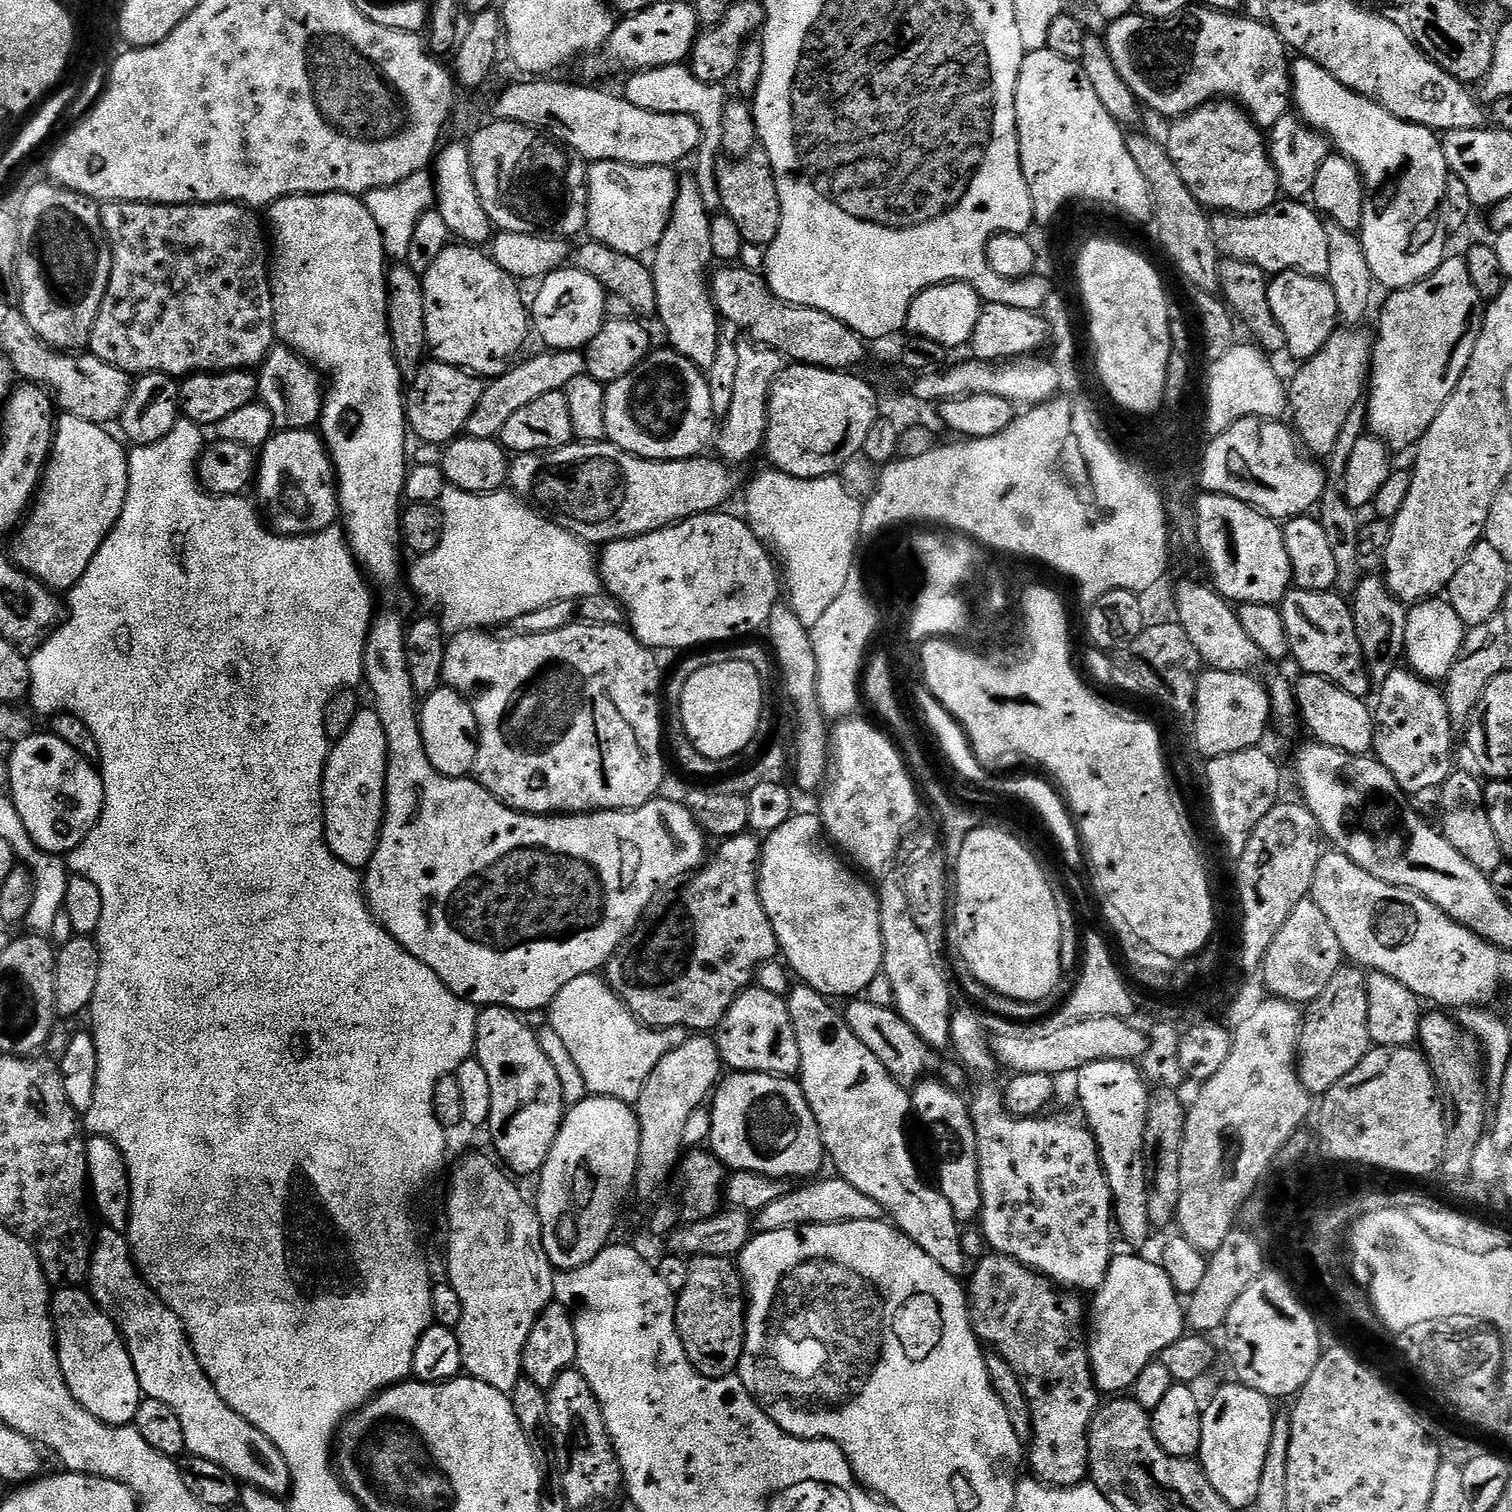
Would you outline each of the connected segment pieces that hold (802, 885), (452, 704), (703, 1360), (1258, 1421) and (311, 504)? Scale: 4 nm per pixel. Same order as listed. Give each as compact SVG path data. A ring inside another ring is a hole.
M793 814L789 820L782 822L782 826L778 826L778 830L767 833L760 849L758 875L762 906L774 926L776 940L780 944L779 955L785 956L783 959L787 967L795 975L797 972L803 983L829 998L856 998L867 993L864 991L875 982L876 976L878 980L884 967L884 939L880 925L881 897L876 896L875 890L866 881L859 880L864 878L857 875L829 847L819 815Z
M441 686L429 696L423 697L418 711L422 742L434 770L438 770L443 776L467 777L472 772L478 754L476 719L467 700L453 688Z
M693 1256L688 1260L690 1275L686 1286L676 1297L676 1329L688 1360L706 1378L720 1380L723 1376L733 1375L739 1369L744 1353L744 1335L746 1334L746 1289L740 1277L740 1269L727 1256Z
M1242 1383L1235 1387L1218 1389L1212 1401L1203 1405L1198 1459L1210 1486L1214 1486L1230 1506L1248 1510L1258 1498L1258 1482L1262 1479L1262 1466L1266 1466L1266 1450L1270 1450L1274 1401Z
M277 431L258 452L258 471L254 481L260 491L259 503L272 519L271 527L282 536L312 536L333 527L338 520L336 469L328 456L328 447L315 431Z

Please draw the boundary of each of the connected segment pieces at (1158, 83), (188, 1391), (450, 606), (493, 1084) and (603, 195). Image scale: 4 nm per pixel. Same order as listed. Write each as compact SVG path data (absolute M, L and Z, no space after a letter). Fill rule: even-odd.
M1203 6L1189 7L1174 18L1165 20L1129 14L1107 25L1108 32L1103 33L1104 45L1108 47L1114 70L1122 74L1122 82L1130 86L1145 109L1169 118L1179 118L1211 100L1227 98L1236 101L1252 117L1257 128L1271 130L1278 118L1289 115L1294 104L1290 52L1271 24L1263 19L1247 20L1240 15Z
M107 1226L101 1229L101 1232L97 1231L94 1236L92 1259L88 1266L86 1280L87 1283L92 1283L90 1291L93 1300L113 1320L116 1329L124 1338L124 1344L128 1347L128 1353L134 1362L134 1370L138 1374L141 1393L147 1399L166 1402L166 1406L170 1406L170 1410L178 1414L178 1422L182 1422L182 1434L186 1434L186 1449L191 1455L206 1458L209 1462L214 1462L214 1466L222 1466L222 1470L226 1470L234 1479L245 1485L261 1488L274 1496L283 1497L292 1487L286 1458L282 1458L274 1442L270 1442L270 1438L266 1438L262 1430L246 1422L246 1418L242 1418L220 1397L218 1390L198 1362L189 1334L180 1321L180 1314L174 1311L171 1304L166 1303L140 1275L127 1235Z
M449 487L446 492L446 523L444 525L444 533L442 534L442 542L430 554L419 557L415 562L416 565L407 573L406 580L412 583L412 588L429 604L432 608L444 608L444 616L442 615L442 624L449 633L470 632L473 630L492 630L495 624L511 625L512 621L522 618L522 614L530 614L530 610L542 610L542 606L550 606L554 602L562 602L563 600L582 601L588 596L601 595L602 585L600 582L600 569L598 567L597 557L594 555L593 549L589 547L585 541L553 524L547 516L541 514L535 507L529 506L519 496L508 490L499 492L488 492L485 496L479 496L473 492L466 490L458 490Z
M485 1007L476 1018L474 1058L482 1062L490 1081L490 1118L486 1131L492 1135L495 1155L513 1173L528 1176L544 1167L560 1133L566 1105L562 1082L558 1082L550 1058L542 1054L537 1029L524 1020L527 1019L511 1008Z
M597 160L588 169L588 226L591 239L622 254L643 257L660 244L674 206L678 176L672 168Z

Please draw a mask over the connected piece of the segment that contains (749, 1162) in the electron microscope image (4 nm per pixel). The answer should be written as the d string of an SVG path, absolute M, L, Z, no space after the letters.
M732 1072L731 1074L725 1075L723 1079L719 1081L718 1087L715 1089L714 1095L711 1097L710 1107L712 1109L712 1134L710 1137L710 1148L716 1159L729 1169L754 1170L755 1172L762 1172L768 1175L779 1176L781 1178L793 1178L792 1176L812 1178L819 1173L816 1171L818 1171L823 1164L826 1164L824 1139L820 1133L820 1127L814 1118L814 1114L810 1110L810 1106L806 1102L804 1091L802 1091L799 1083L797 1083L795 1079L786 1076L774 1076L770 1072Z

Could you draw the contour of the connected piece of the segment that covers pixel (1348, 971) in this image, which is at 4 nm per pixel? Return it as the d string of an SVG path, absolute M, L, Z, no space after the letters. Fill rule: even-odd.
M1353 964L1341 965L1327 983L1326 990L1312 1001L1302 1016L1298 1071L1300 1080L1309 1095L1323 1096L1346 1074L1358 1066L1358 1062L1371 1051L1369 1038L1369 1011L1366 994L1368 993L1365 971Z

